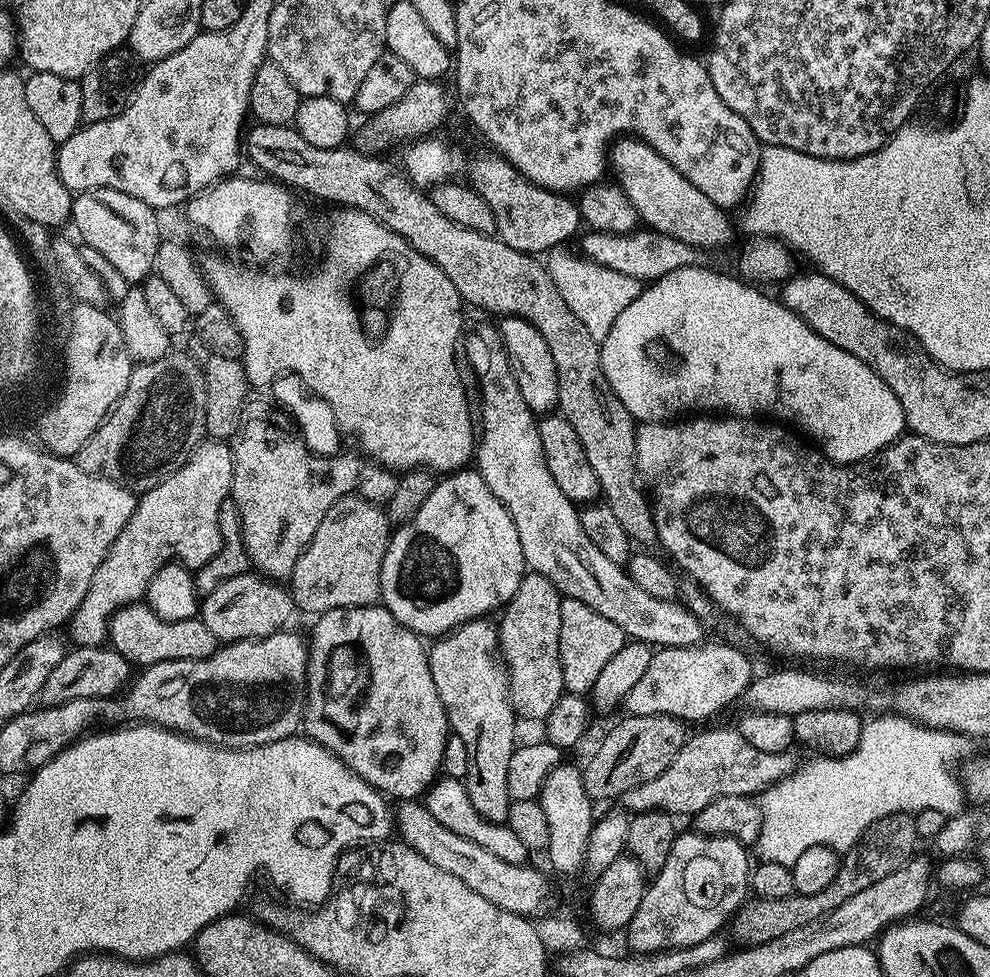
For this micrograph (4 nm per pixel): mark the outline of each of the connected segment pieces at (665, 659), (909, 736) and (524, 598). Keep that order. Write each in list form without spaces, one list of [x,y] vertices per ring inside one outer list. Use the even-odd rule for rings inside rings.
[[[701,642],[681,648],[661,648],[653,651],[650,666],[630,689],[622,701],[627,715],[673,716],[685,722],[708,720],[719,714],[723,708],[739,701],[754,679],[752,664],[746,653],[735,644]]]
[[[876,714],[873,715],[873,717],[873,720],[870,720],[870,718],[864,720],[864,729],[860,735],[860,741],[853,752],[848,753],[846,756],[821,755],[819,758],[816,758],[820,760],[812,760],[809,764],[801,763],[796,771],[789,774],[786,779],[770,785],[765,792],[760,793],[758,803],[760,813],[762,814],[762,830],[760,831],[760,837],[756,839],[754,848],[755,851],[760,851],[759,859],[761,861],[769,860],[770,862],[778,862],[779,864],[787,864],[790,866],[796,861],[796,856],[803,854],[805,850],[810,850],[810,846],[826,846],[827,848],[833,848],[837,854],[843,854],[851,850],[853,844],[859,841],[861,834],[863,834],[875,820],[878,818],[886,818],[886,814],[894,814],[895,812],[912,814],[912,804],[944,804],[942,814],[946,814],[951,818],[952,804],[966,804],[964,785],[954,769],[965,758],[973,755],[973,741],[969,739],[969,737],[963,736],[960,732],[950,732],[942,728],[928,728],[924,724],[917,724],[914,720],[907,720],[905,716]]]
[[[529,571],[522,578],[514,598],[509,604],[504,605],[502,615],[498,620],[500,633],[500,654],[504,661],[504,667],[508,669],[508,699],[512,701],[512,708],[517,717],[543,722],[554,710],[554,702],[563,696],[564,679],[562,678],[562,662],[558,650],[558,630],[562,630],[562,597],[560,591],[542,574]]]

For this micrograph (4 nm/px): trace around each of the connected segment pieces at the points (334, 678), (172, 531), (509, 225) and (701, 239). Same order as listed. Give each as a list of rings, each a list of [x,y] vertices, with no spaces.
[[[383,606],[339,608],[329,612],[321,612],[315,617],[315,620],[316,625],[312,628],[312,637],[309,635],[306,640],[308,646],[308,683],[304,697],[302,728],[307,739],[313,740],[315,744],[320,744],[326,751],[335,754],[347,768],[354,770],[354,774],[358,774],[370,786],[374,786],[379,792],[384,793],[385,797],[396,802],[423,797],[428,787],[441,775],[442,750],[446,750],[446,742],[450,735],[442,698],[438,698],[438,689],[434,686],[434,678],[430,675],[428,648],[425,641],[406,626],[402,626]]]
[[[205,439],[189,456],[181,468],[174,470],[162,482],[149,488],[137,499],[134,514],[122,526],[122,534],[114,538],[114,546],[102,558],[102,566],[94,570],[94,578],[90,578],[90,590],[86,598],[76,607],[76,612],[66,625],[67,635],[72,635],[71,643],[76,646],[98,646],[108,638],[108,622],[113,614],[122,606],[135,604],[144,600],[144,591],[150,586],[150,578],[158,574],[165,562],[179,562],[189,570],[206,566],[214,554],[222,546],[222,534],[218,530],[218,510],[222,510],[222,502],[232,495],[232,445],[223,440]]]
[[[488,152],[473,160],[466,180],[472,189],[482,194],[486,206],[490,206],[500,240],[506,242],[506,246],[514,246],[514,250],[529,254],[547,254],[567,245],[564,243],[582,228],[579,203],[567,195],[530,183],[509,160]]]
[[[620,138],[610,148],[610,168],[616,176],[615,183],[630,198],[634,210],[641,221],[651,231],[670,234],[678,242],[686,242],[701,250],[724,248],[732,240],[732,224],[725,209],[719,208],[694,182],[686,182],[658,150],[654,150],[645,140]]]

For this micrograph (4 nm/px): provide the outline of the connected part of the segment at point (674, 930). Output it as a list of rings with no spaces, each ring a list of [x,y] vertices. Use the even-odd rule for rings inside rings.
[[[681,831],[677,835],[674,846],[670,846],[670,854],[666,857],[666,866],[651,877],[644,889],[642,906],[638,906],[638,914],[628,923],[626,935],[633,953],[665,952],[671,948],[694,946],[698,942],[706,942],[706,938],[717,935],[720,928],[729,923],[740,911],[740,905],[750,896],[750,863],[749,849],[739,844],[733,836],[704,836],[701,832]]]

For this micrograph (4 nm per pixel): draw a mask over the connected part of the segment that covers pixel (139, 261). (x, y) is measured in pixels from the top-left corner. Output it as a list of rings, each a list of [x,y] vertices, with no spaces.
[[[91,188],[73,195],[70,224],[71,227],[76,227],[77,234],[81,236],[79,239],[83,243],[94,246],[98,254],[103,254],[122,273],[122,278],[130,282],[142,282],[147,276],[153,275],[154,254],[158,254],[158,246],[162,239],[160,220],[156,216],[159,216],[157,209],[146,206],[146,202],[130,194],[122,194],[122,190]]]

